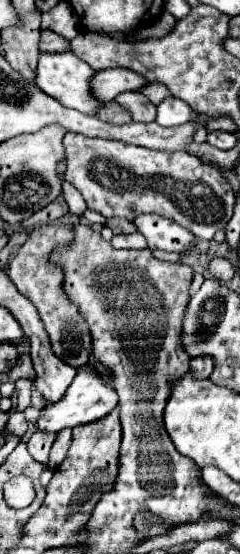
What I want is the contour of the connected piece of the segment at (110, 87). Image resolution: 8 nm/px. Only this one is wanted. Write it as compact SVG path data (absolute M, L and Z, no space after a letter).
M121 67L99 71L91 81L93 95L99 101L113 101L123 91L139 91L141 87L147 85L149 81L145 81L143 75L137 75L135 71L121 69Z

